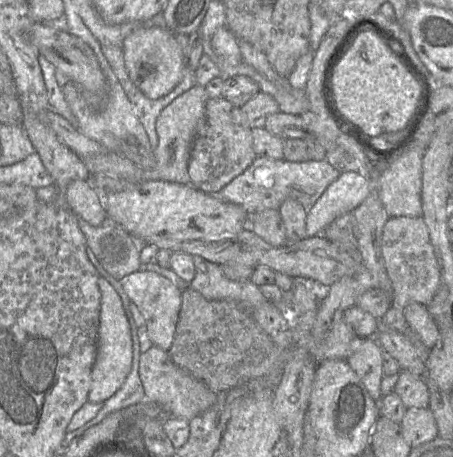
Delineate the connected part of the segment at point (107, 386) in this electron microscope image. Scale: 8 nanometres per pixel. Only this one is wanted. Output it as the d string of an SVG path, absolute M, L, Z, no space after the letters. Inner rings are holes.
M99 277L98 286L101 293L101 310L97 354L92 367L88 394L88 402L91 403L104 403L119 390L131 370L133 358L131 328L122 300L104 278Z

